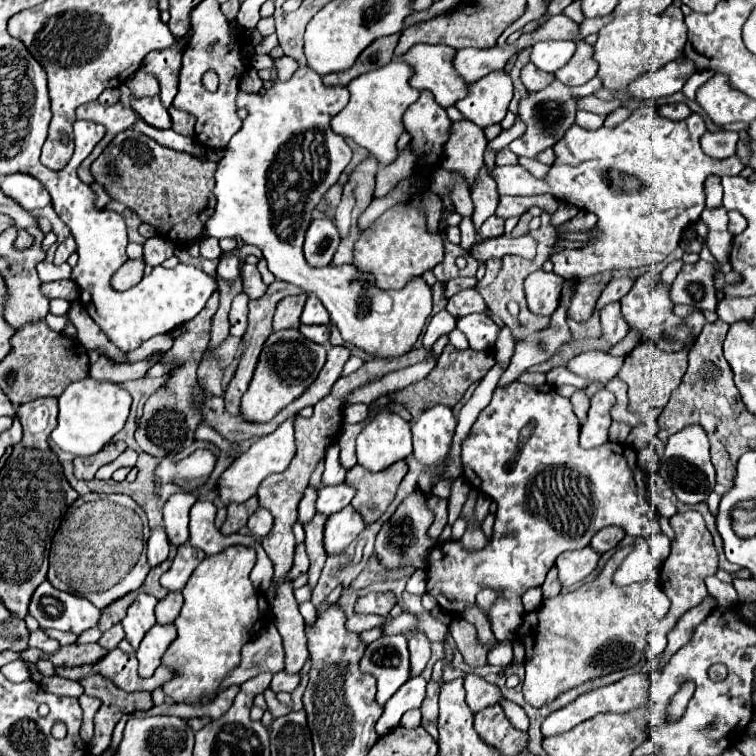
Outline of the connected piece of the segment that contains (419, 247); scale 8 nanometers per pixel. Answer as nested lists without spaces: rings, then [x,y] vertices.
[[[409,201],[400,202],[391,207],[389,211],[385,211],[377,221],[373,221],[355,241],[355,257],[353,257],[353,267],[359,273],[371,273],[373,275],[373,283],[379,289],[401,289],[405,287],[413,277],[421,277],[425,271],[433,269],[435,265],[439,265],[443,261],[443,239],[439,233],[429,233],[427,231],[427,223],[425,223],[425,213],[419,207],[411,206]]]

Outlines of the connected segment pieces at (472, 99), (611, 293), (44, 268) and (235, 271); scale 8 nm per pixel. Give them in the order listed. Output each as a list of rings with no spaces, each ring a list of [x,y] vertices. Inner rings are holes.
[[[495,71],[475,81],[469,89],[469,97],[461,99],[455,107],[463,113],[467,121],[485,129],[489,125],[503,121],[511,97],[513,85],[509,75],[503,71]]]
[[[611,279],[611,283],[603,289],[601,297],[597,299],[597,305],[595,305],[595,311],[601,311],[603,307],[607,307],[609,303],[615,303],[615,301],[621,301],[621,297],[631,289],[633,285],[633,279]]]
[[[41,261],[39,267],[37,267],[37,271],[39,271],[39,279],[41,281],[59,281],[59,279],[69,279],[71,267],[67,263],[53,265],[53,263]]]
[[[223,255],[217,265],[217,275],[225,281],[233,281],[239,277],[239,259],[235,255]]]

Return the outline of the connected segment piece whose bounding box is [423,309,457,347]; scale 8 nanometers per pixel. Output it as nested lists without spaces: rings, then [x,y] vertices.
[[[439,311],[437,315],[431,317],[425,337],[423,337],[423,347],[433,347],[433,343],[446,332],[449,334],[456,328],[456,318],[453,317],[448,311]]]

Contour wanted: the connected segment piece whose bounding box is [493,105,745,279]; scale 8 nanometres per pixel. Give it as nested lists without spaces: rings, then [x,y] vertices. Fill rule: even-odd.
[[[645,105],[645,107],[635,109],[631,117],[619,123],[617,127],[601,127],[595,131],[587,131],[583,127],[571,127],[571,131],[567,131],[567,135],[559,143],[555,143],[555,161],[549,167],[549,173],[541,179],[533,177],[521,165],[495,167],[493,179],[497,181],[499,195],[549,193],[559,201],[573,203],[575,207],[595,213],[599,217],[601,235],[597,239],[591,239],[589,247],[577,249],[577,251],[561,251],[561,253],[551,255],[551,261],[555,265],[553,271],[559,277],[577,279],[577,277],[589,277],[589,275],[609,271],[609,269],[631,269],[631,267],[655,265],[663,261],[677,247],[681,233],[699,219],[705,207],[705,191],[703,191],[705,179],[709,175],[737,175],[745,167],[737,155],[723,161],[707,157],[699,145],[699,139],[705,131],[707,129],[705,129],[703,119],[695,113],[683,121],[671,121],[671,119],[661,117],[653,105]],[[604,171],[619,171],[639,179],[643,185],[641,193],[619,193],[612,190],[603,177]]]

